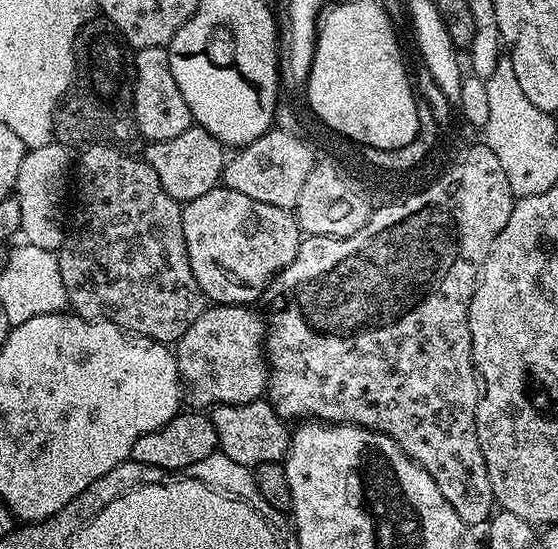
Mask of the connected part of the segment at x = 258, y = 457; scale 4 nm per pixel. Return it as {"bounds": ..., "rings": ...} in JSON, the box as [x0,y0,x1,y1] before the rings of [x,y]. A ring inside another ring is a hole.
{"bounds":[211,400,290,468],"rings":[[[261,400],[241,406],[218,406],[211,411],[214,432],[218,432],[218,450],[234,464],[255,468],[271,462],[283,462],[288,457],[290,430],[285,419],[274,412],[271,402]]]}

